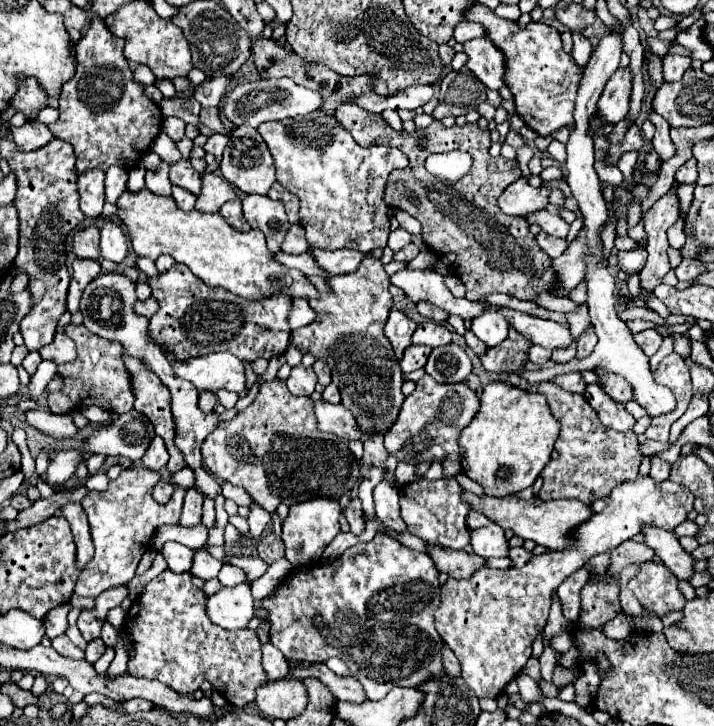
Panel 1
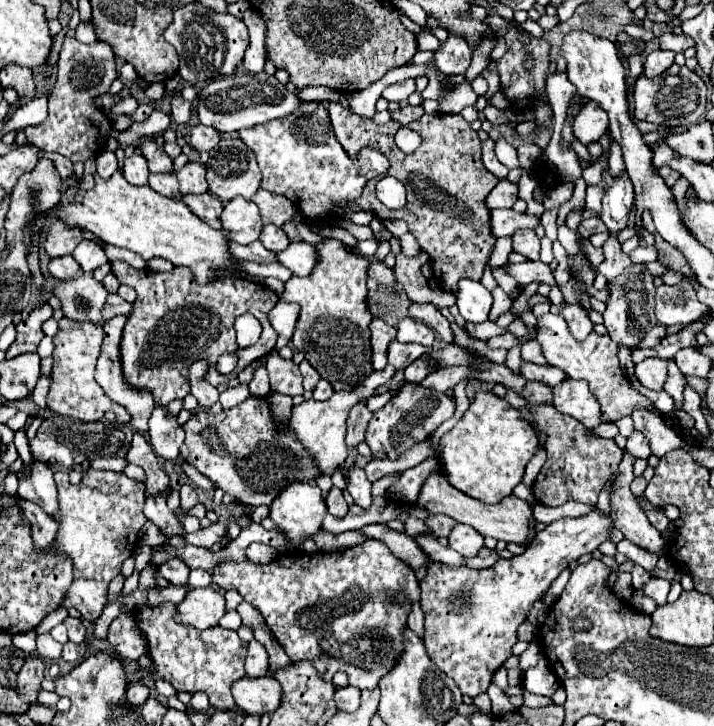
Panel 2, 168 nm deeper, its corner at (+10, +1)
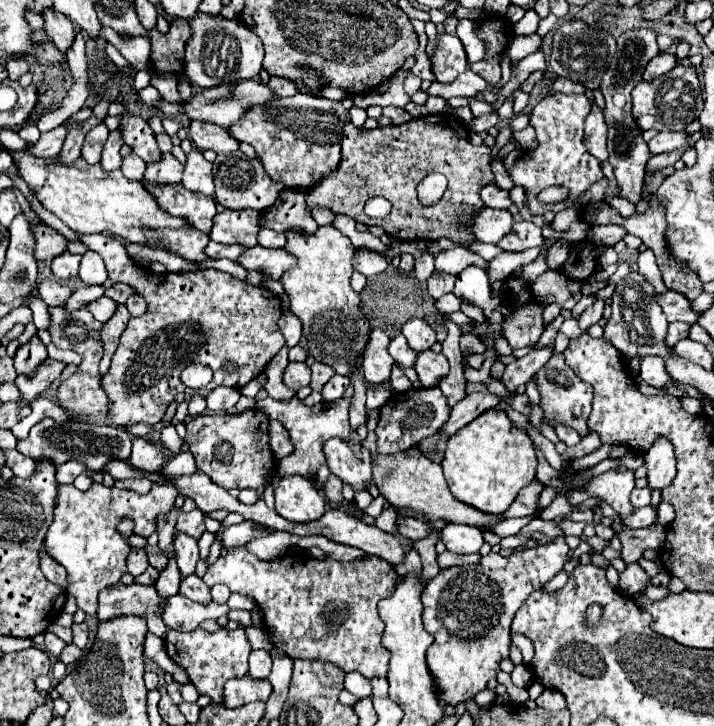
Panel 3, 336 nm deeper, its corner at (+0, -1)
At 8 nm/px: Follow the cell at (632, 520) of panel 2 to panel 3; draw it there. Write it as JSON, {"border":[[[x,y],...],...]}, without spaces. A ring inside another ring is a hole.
{"border":[[[618,466],[596,476],[584,490],[568,492],[566,498],[572,506],[578,506],[588,498],[602,498],[616,510],[618,516],[628,516],[634,510],[628,500],[632,490],[634,490],[634,472]]]}

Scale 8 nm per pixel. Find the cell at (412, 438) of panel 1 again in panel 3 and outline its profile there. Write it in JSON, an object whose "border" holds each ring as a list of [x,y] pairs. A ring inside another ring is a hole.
{"border":[[[438,386],[398,392],[380,408],[380,420],[376,426],[378,450],[382,454],[396,454],[400,450],[408,450],[416,442],[436,434],[446,424],[448,418],[450,418],[450,406],[446,404],[446,396]]]}

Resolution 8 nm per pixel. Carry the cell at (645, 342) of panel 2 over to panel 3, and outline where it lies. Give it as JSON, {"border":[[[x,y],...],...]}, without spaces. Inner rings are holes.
{"border":[[[672,322],[672,324],[668,324],[666,342],[668,342],[670,346],[674,346],[678,340],[688,338],[688,330],[690,330],[690,324],[684,324],[684,322]]]}

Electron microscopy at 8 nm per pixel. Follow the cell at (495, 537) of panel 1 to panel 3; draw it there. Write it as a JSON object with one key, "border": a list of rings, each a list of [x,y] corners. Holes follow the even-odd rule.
{"border":[[[446,524],[440,530],[440,540],[444,542],[446,550],[454,554],[474,554],[484,544],[482,532],[466,524]]]}

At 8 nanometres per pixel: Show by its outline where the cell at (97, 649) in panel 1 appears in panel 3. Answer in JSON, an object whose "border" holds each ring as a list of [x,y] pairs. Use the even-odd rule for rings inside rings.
{"border":[[[68,644],[68,646],[62,650],[62,654],[58,656],[58,660],[64,662],[64,664],[72,664],[72,662],[80,660],[80,656],[82,656],[82,650],[80,650],[78,646],[74,646],[74,644]]]}

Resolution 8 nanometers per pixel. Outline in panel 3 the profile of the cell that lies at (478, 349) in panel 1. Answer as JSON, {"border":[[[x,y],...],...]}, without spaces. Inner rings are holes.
{"border":[[[448,293],[435,301],[435,307],[440,313],[451,314],[460,310],[461,302],[453,293]]]}

